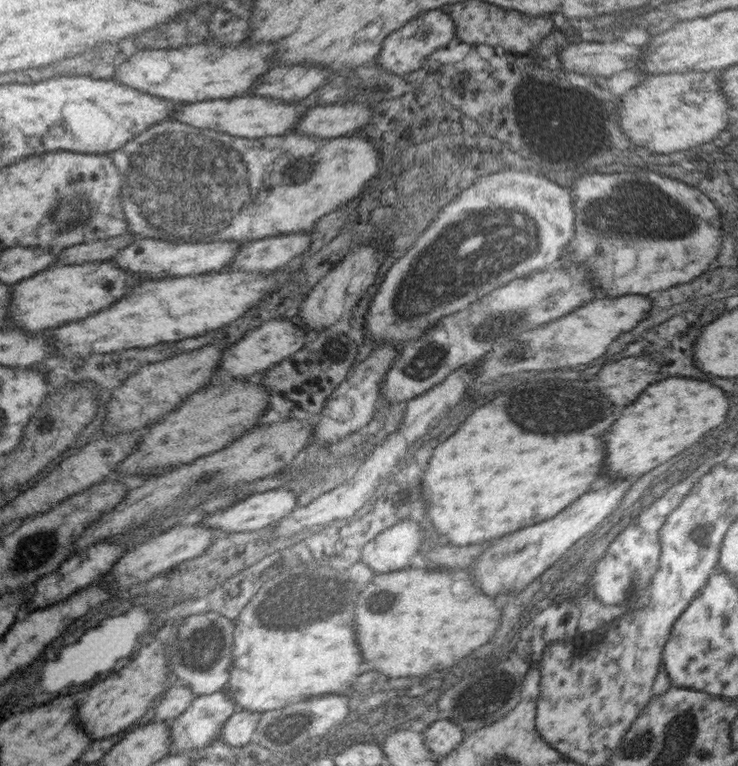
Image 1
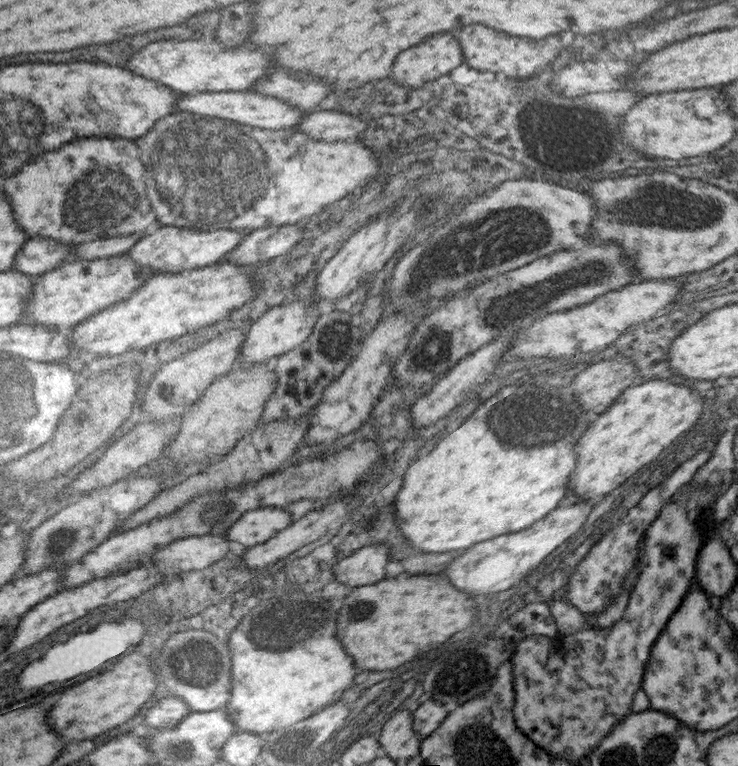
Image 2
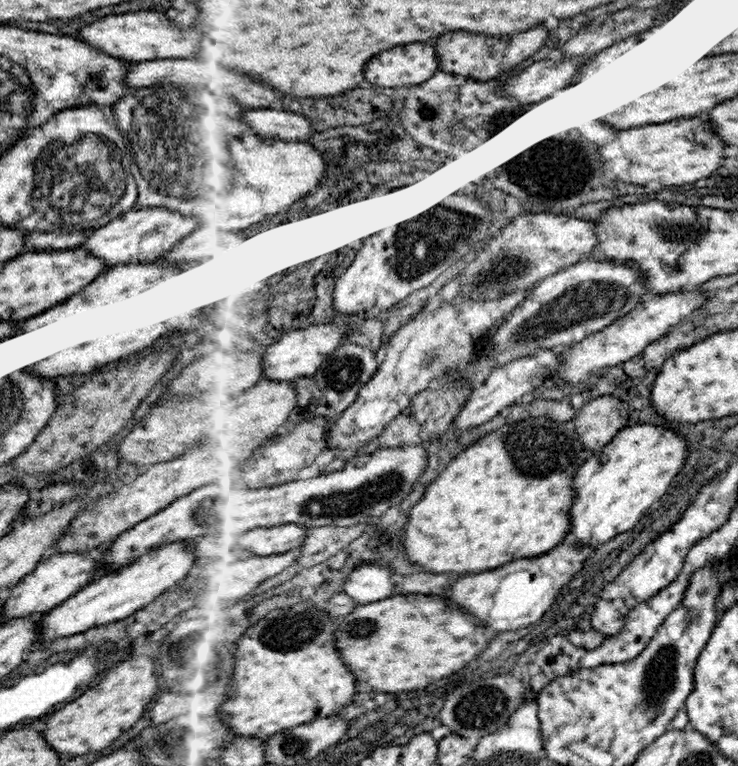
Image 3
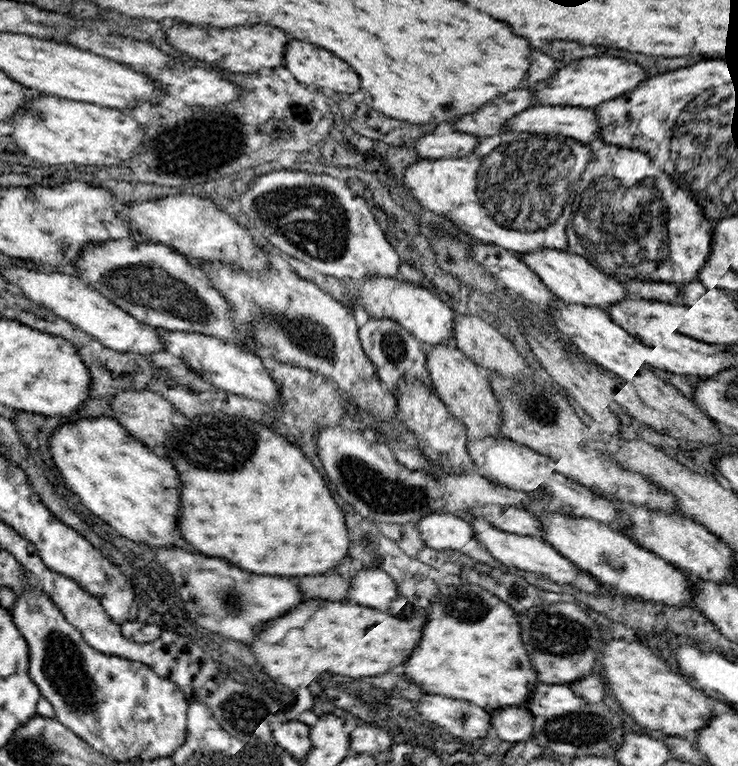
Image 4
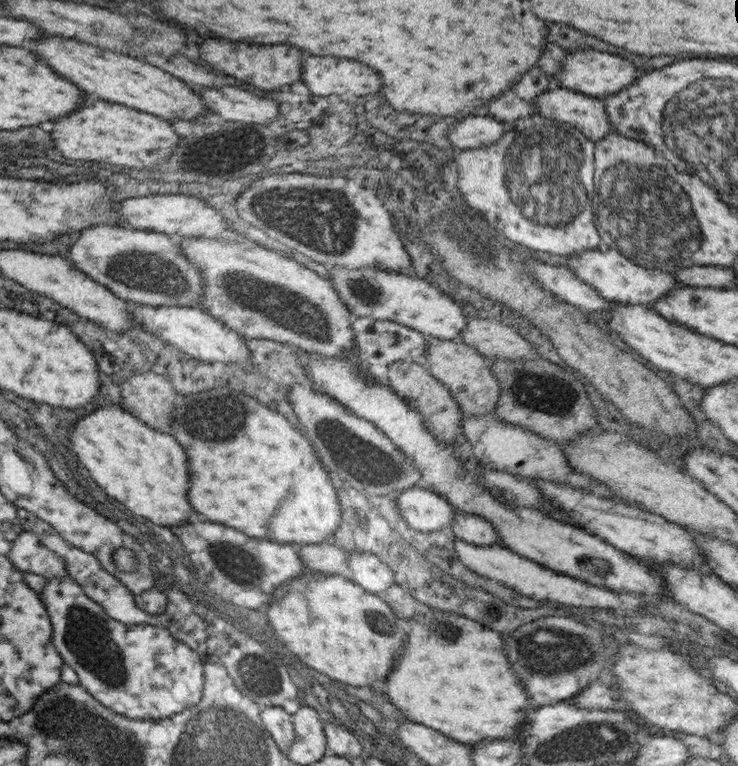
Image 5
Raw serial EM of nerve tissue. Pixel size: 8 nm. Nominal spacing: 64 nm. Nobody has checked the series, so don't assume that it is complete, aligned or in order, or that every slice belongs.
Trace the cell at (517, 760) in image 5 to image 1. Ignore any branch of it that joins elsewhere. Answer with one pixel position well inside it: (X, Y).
(241, 729)

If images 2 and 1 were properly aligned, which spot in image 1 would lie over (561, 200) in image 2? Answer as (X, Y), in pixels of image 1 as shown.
(550, 199)

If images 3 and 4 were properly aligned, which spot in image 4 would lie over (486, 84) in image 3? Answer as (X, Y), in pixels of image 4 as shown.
(238, 83)

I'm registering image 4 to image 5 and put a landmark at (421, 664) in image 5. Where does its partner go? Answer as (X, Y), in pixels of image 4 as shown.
(449, 640)

